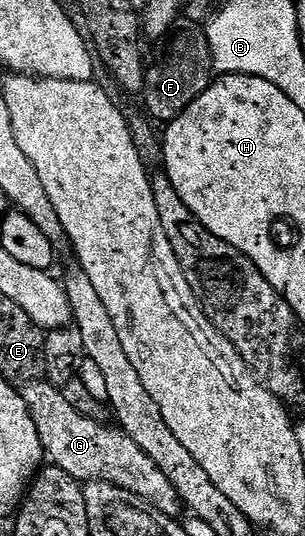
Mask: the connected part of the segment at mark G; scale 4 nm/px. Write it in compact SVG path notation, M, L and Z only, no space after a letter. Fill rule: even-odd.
M49 382L23 385L22 395L30 410L30 418L34 418L34 430L38 430L42 450L51 467L66 470L66 474L70 474L81 482L90 480L110 482L122 490L130 490L130 494L138 494L138 498L142 502L154 506L154 510L162 510L162 514L173 518L181 515L179 513L182 512L180 495L178 490L174 490L174 484L170 482L170 478L166 478L166 474L162 474L162 470L158 470L158 466L146 454L146 450L142 450L142 446L138 446L138 442L134 442L134 438L130 438L119 426L99 424L78 414L78 410L74 410L74 406L70 406L70 402L66 402L63 391Z

